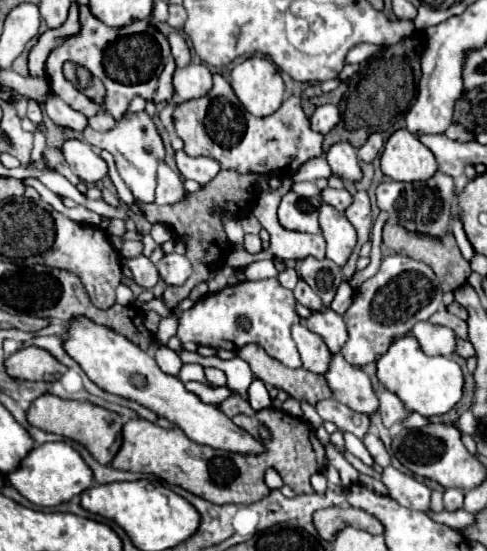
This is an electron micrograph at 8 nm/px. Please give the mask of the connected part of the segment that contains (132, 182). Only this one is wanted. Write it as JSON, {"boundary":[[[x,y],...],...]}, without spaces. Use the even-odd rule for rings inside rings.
{"boundary":[[[129,112],[117,122],[115,130],[111,132],[95,132],[93,128],[85,128],[83,130],[83,138],[97,146],[97,148],[105,148],[107,152],[113,154],[115,158],[115,166],[119,170],[119,176],[123,178],[123,182],[129,186],[129,190],[133,192],[135,200],[139,202],[153,202],[155,200],[155,184],[157,184],[157,162],[159,158],[165,156],[163,150],[163,142],[161,136],[153,124],[153,120],[145,114],[139,112],[137,116],[131,116]]]}

